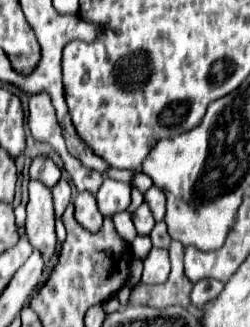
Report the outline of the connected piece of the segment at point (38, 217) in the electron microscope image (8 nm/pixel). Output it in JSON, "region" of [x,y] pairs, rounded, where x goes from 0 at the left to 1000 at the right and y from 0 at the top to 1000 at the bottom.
{"region":[[[116,554],[116,621],[108,621],[108,676],[100,713],[116,743],[172,774],[172,792],[196,798],[220,774],[220,651],[204,639],[204,578],[156,566],[156,554]]]}

